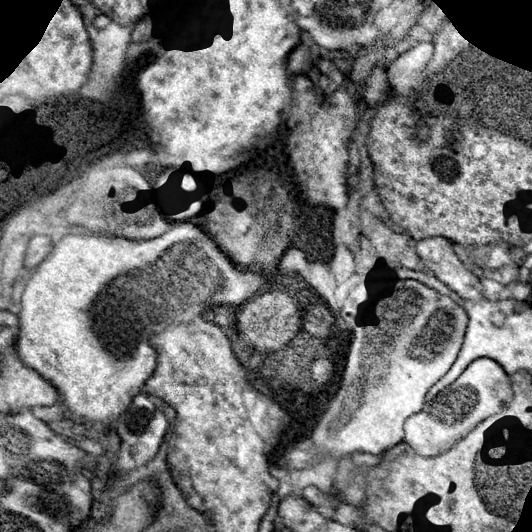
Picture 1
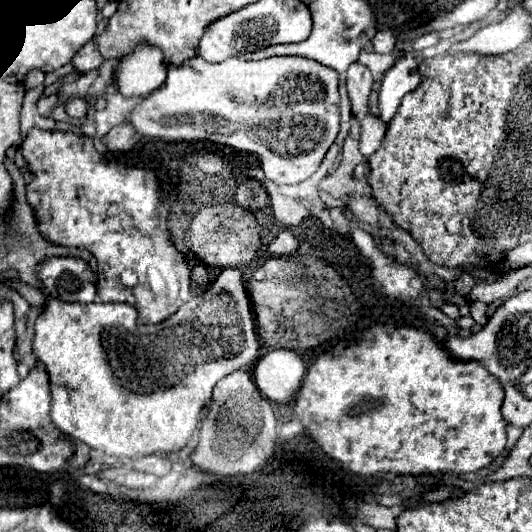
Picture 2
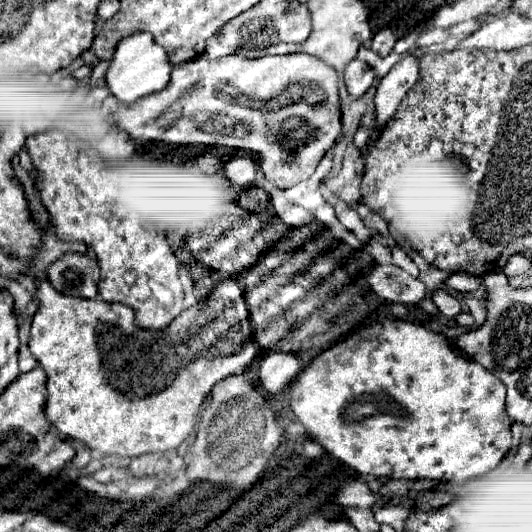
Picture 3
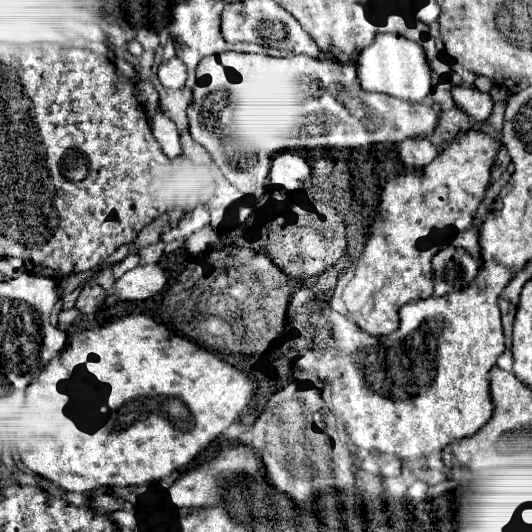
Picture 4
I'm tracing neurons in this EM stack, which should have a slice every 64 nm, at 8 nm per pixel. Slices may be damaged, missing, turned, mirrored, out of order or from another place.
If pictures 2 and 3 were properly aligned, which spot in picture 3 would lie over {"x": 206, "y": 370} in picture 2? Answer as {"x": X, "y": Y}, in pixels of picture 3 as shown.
{"x": 206, "y": 370}

